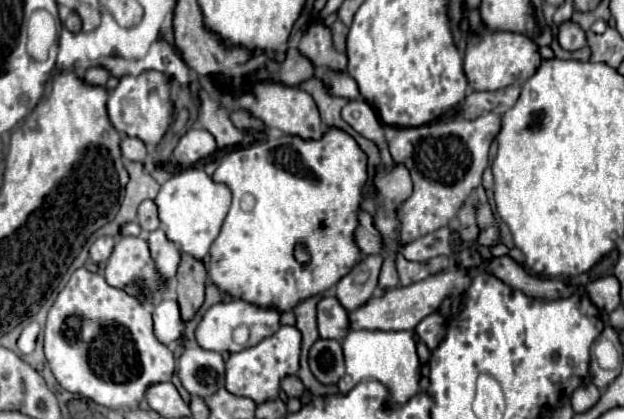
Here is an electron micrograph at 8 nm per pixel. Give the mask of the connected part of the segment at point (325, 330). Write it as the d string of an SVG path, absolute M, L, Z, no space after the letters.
M323 297L317 305L317 323L321 339L343 341L343 337L351 331L349 313L335 297Z

